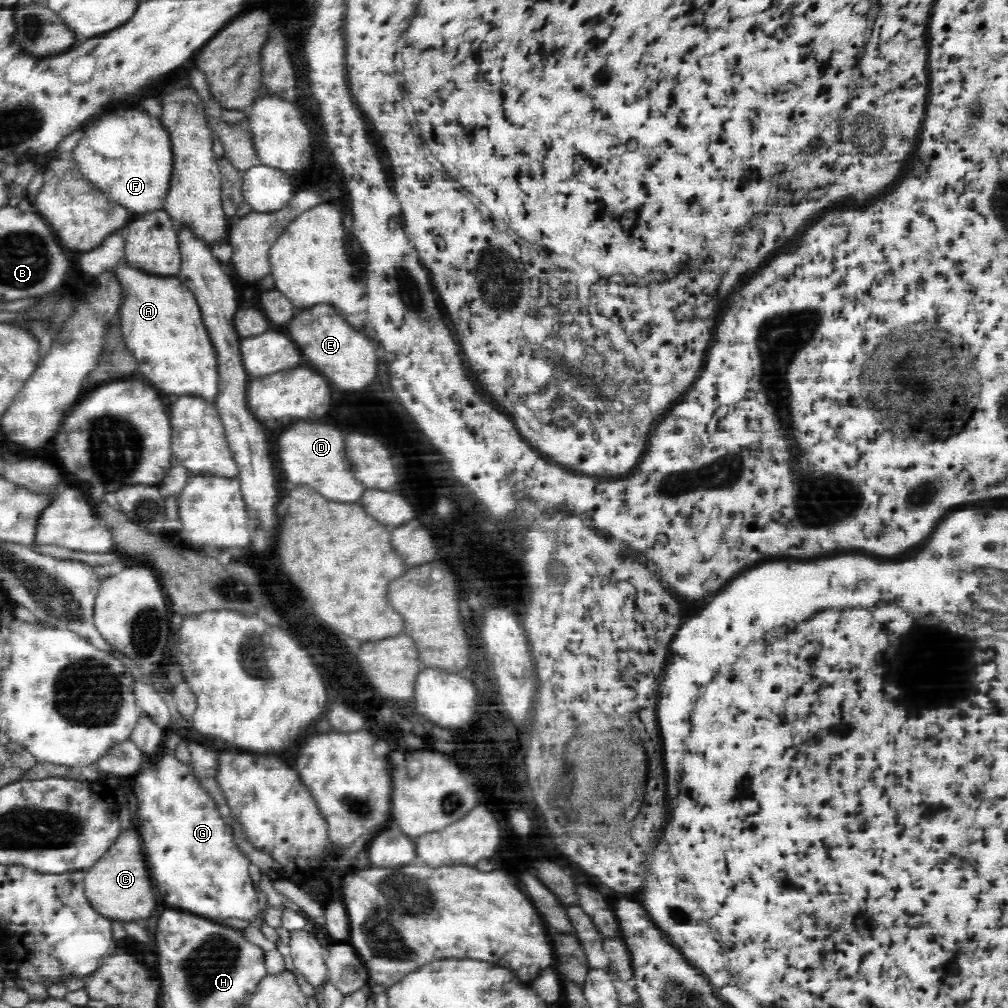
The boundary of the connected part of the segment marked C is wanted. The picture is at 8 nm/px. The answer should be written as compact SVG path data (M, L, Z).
M130 828L122 830L115 843L89 868L83 876L82 886L85 890L85 896L91 908L101 916L108 916L110 920L122 920L122 922L142 922L142 918L150 918L152 912L156 910L156 898L152 894L152 884L148 878L146 862L142 856L143 848L140 848L141 838L138 836L138 830Z

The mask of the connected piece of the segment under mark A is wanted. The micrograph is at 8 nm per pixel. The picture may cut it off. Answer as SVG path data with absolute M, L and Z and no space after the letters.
M132 266L114 271L118 271L116 275L120 280L124 280L124 288L132 292L124 296L124 302L120 302L120 326L124 342L138 360L142 374L154 388L166 394L190 394L206 400L216 398L216 352L210 344L192 292L180 284L177 276L147 274Z

